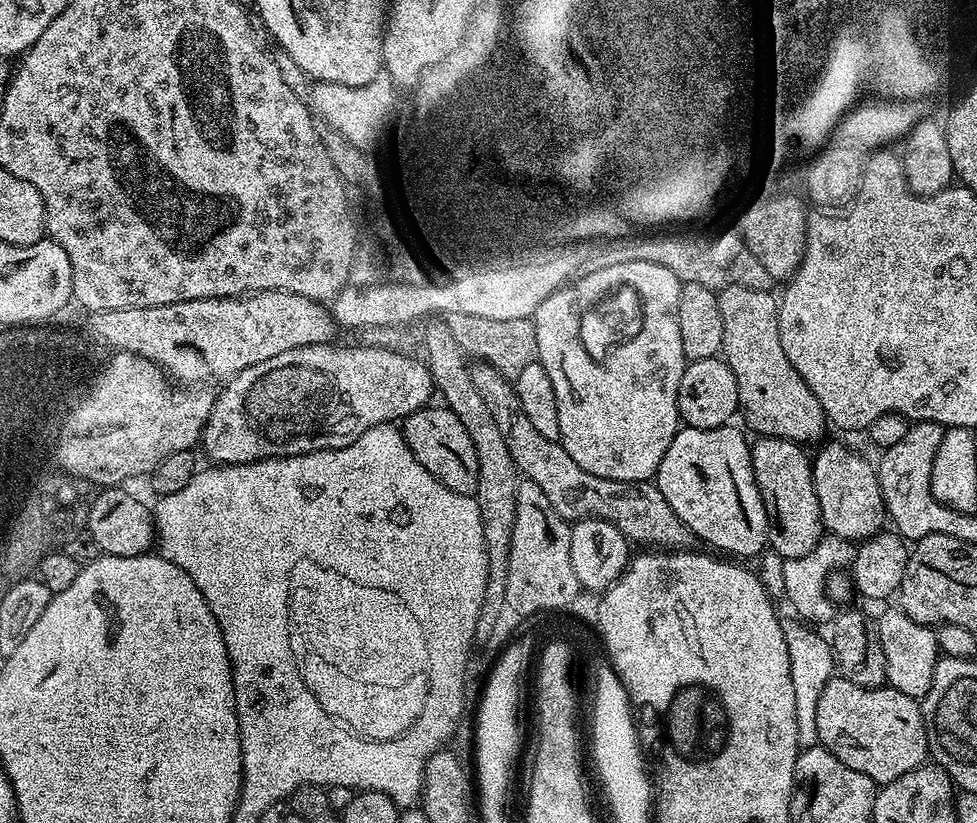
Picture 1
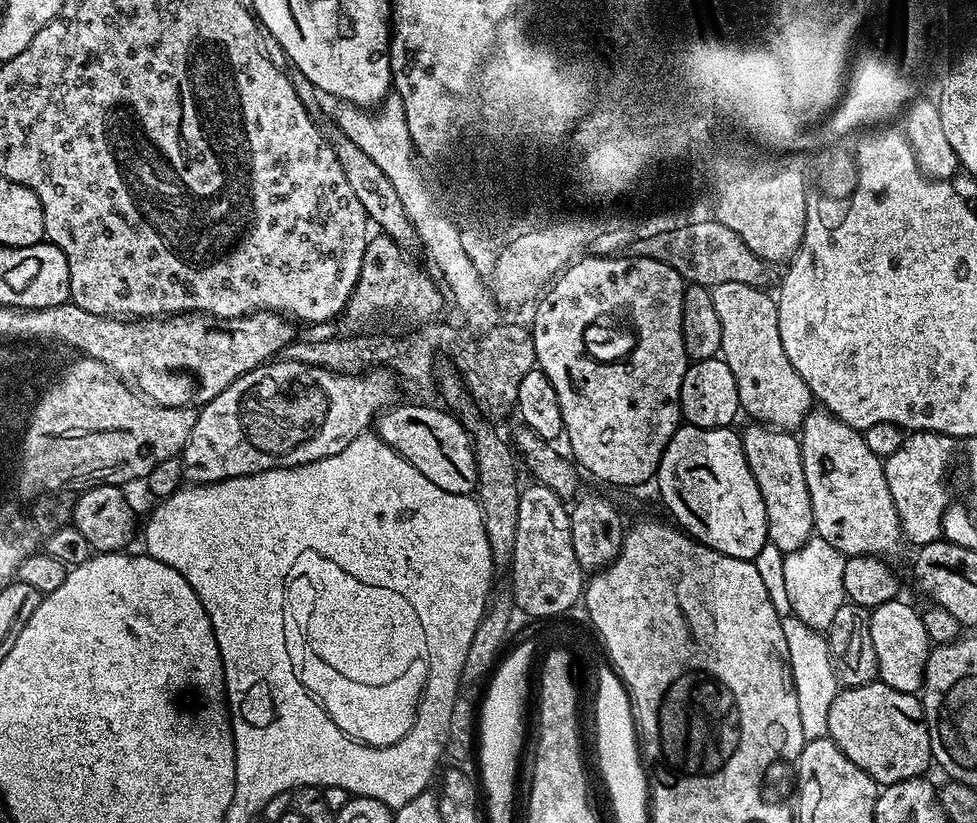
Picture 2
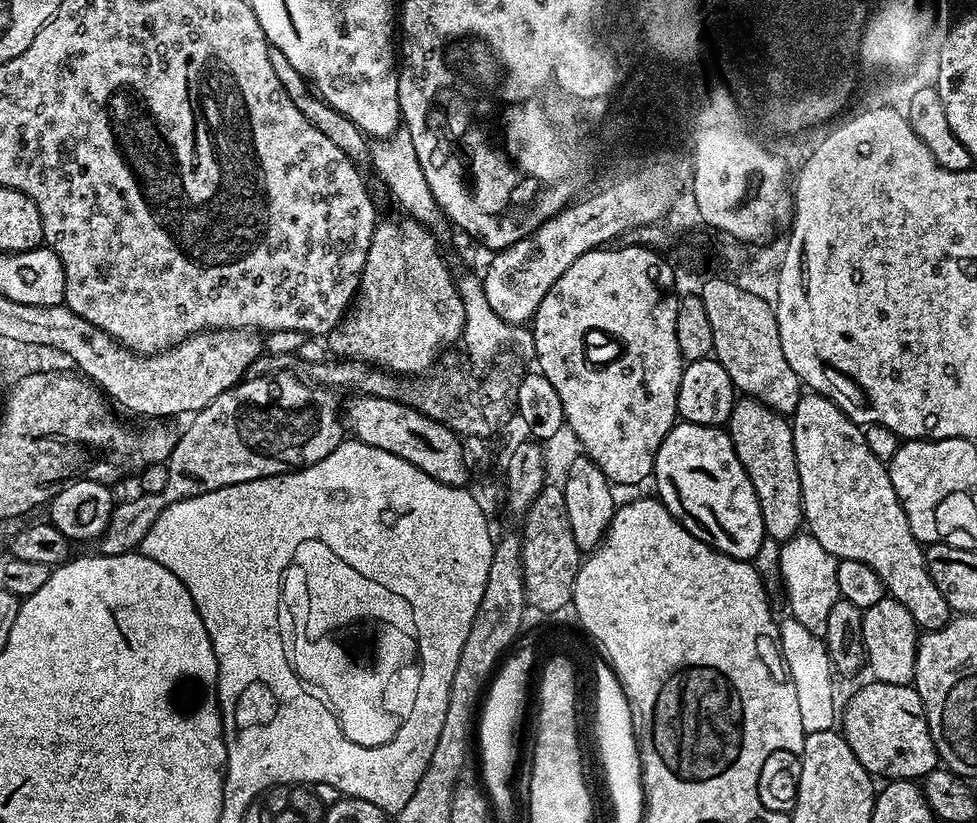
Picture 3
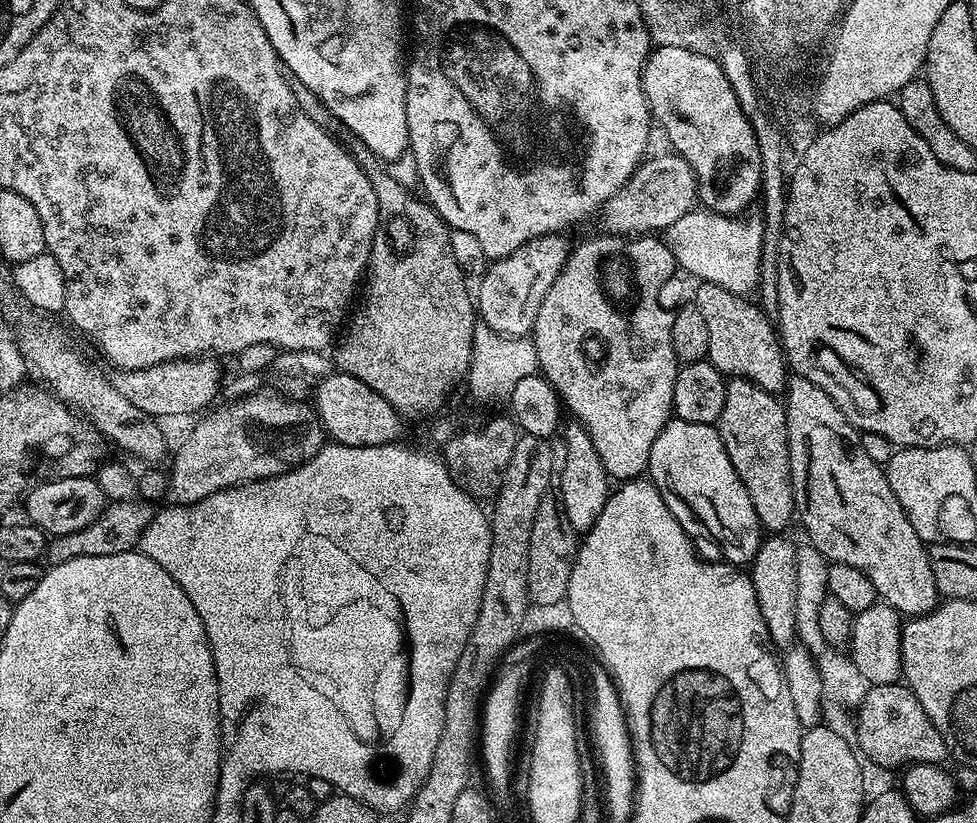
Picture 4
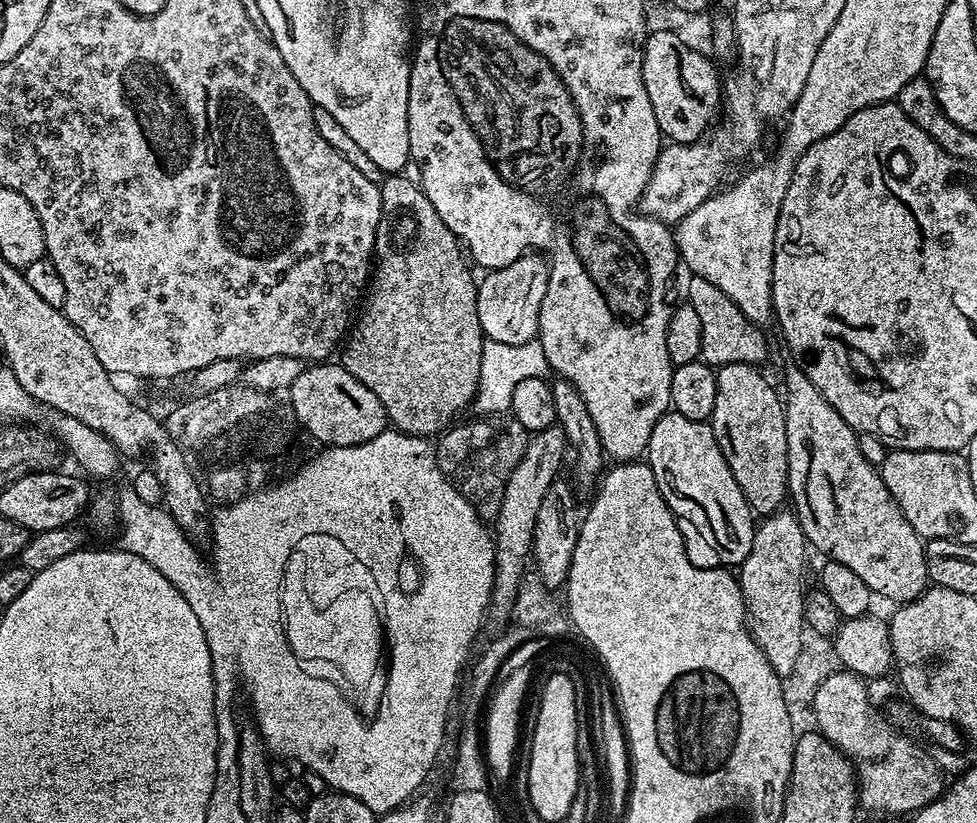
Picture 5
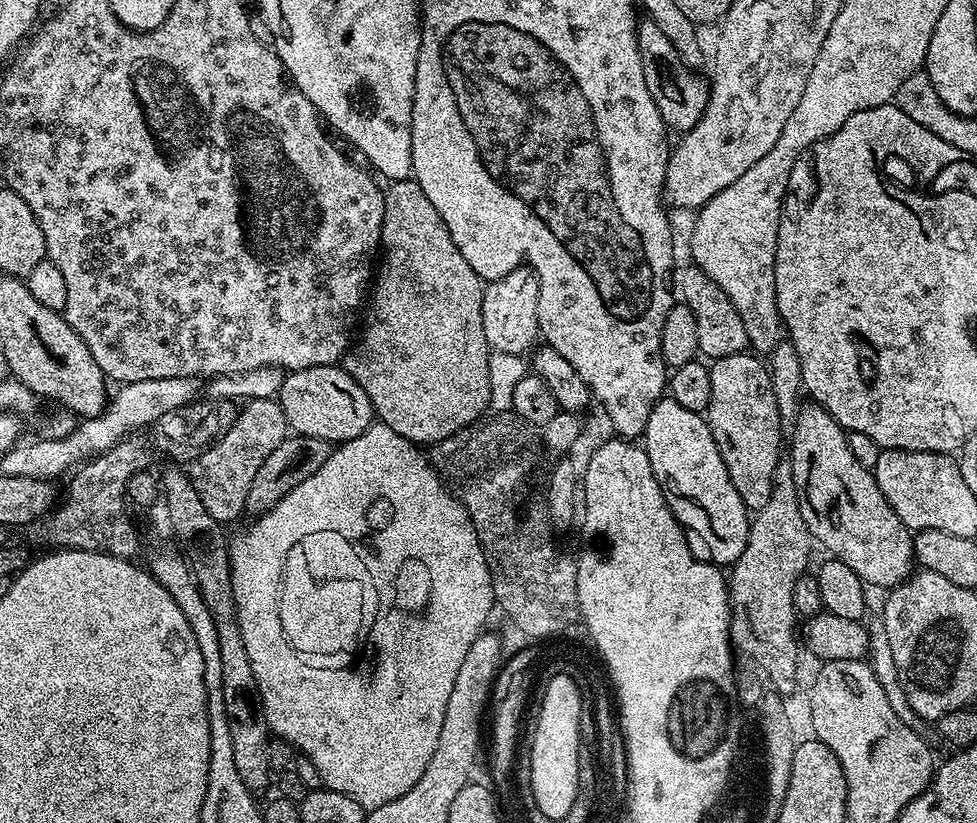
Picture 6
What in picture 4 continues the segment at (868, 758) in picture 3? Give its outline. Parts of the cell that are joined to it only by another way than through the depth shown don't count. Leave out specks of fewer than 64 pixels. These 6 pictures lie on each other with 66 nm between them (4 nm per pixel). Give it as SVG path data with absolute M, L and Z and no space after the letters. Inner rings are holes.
M903 683L871 685L855 721L855 743L859 751L865 757L868 755L880 768L900 770L909 764L940 764L949 759L942 734L938 734L934 722L930 722L912 689Z

